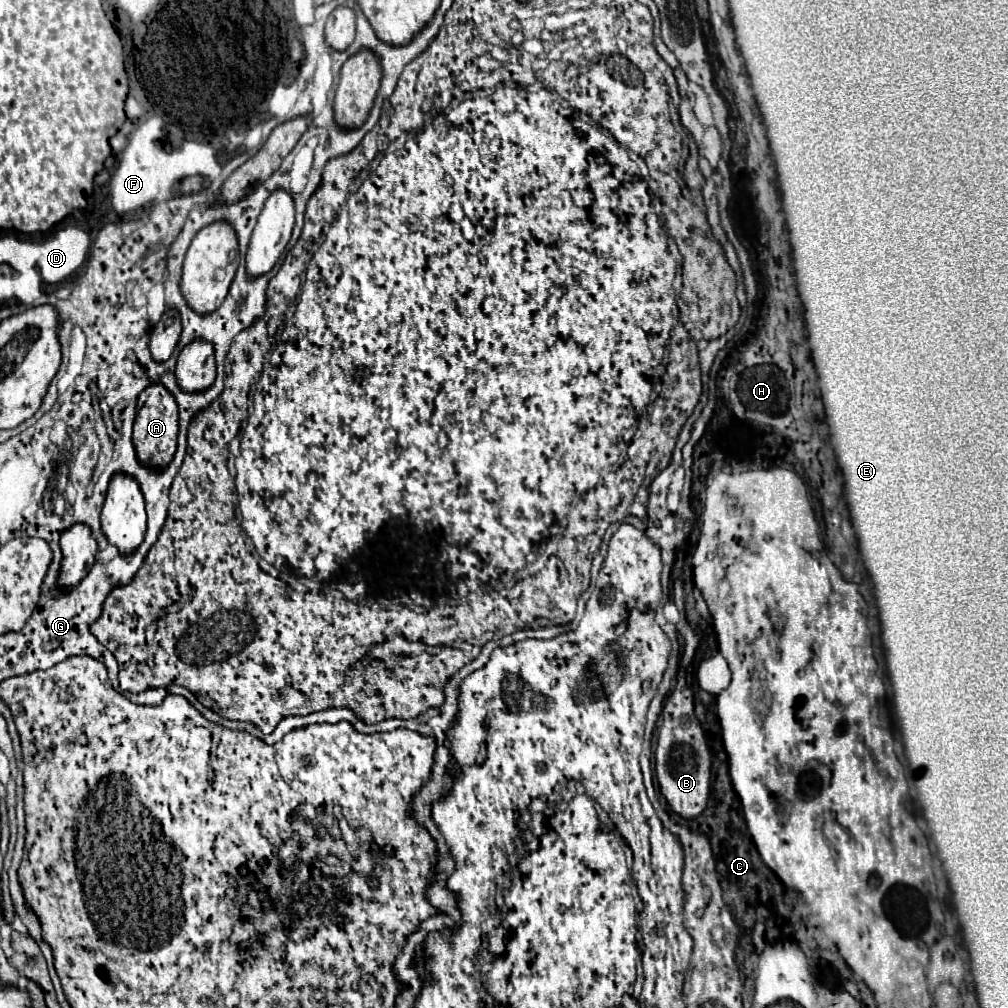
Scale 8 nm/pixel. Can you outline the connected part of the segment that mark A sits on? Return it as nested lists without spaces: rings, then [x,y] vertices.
[[[153,382],[139,394],[137,418],[135,418],[135,426],[133,426],[133,442],[135,442],[135,450],[139,454],[139,460],[143,464],[165,466],[167,462],[171,462],[175,448],[177,448],[177,430],[179,430],[177,418],[179,418],[177,402],[163,384]]]

